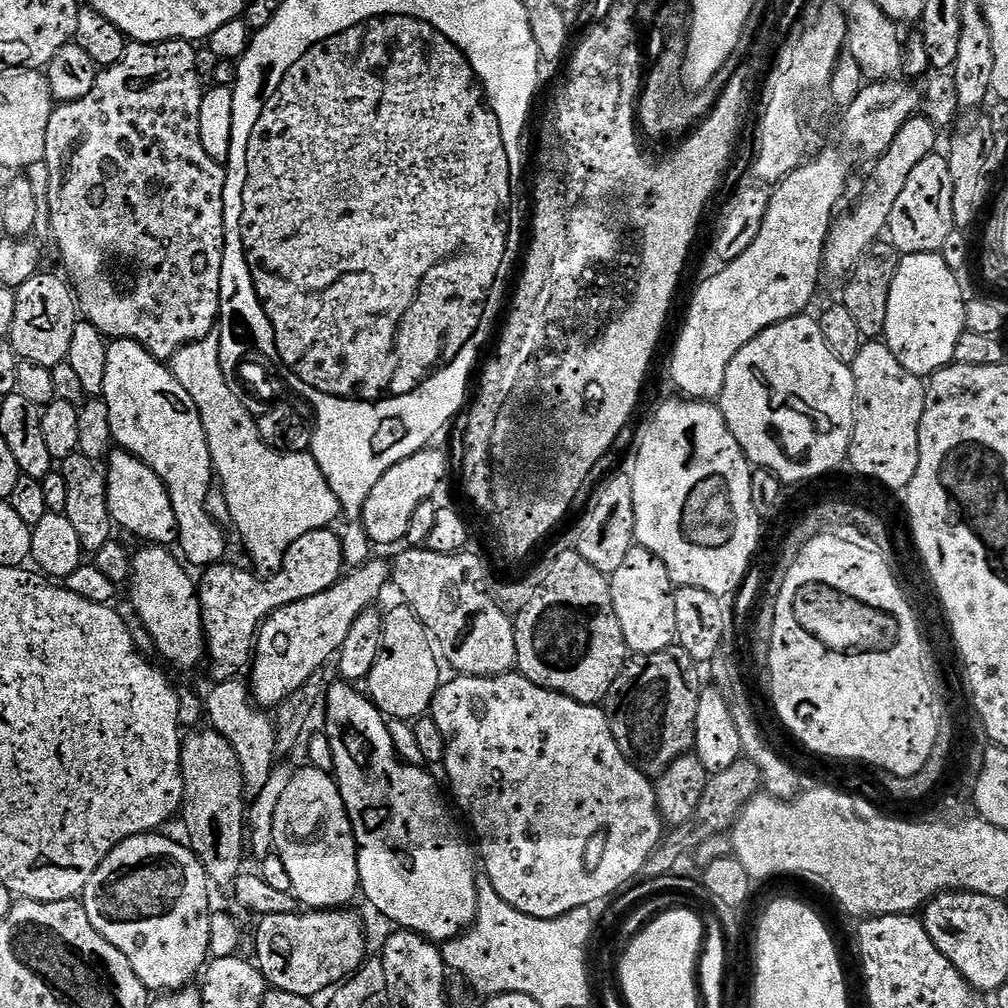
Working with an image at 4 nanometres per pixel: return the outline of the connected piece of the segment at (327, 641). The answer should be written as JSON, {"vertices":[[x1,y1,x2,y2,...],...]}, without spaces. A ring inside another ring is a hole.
{"vertices":[[369,558,363,566,349,571,332,588,324,593,306,598,304,601,294,602,278,609,260,625,259,635,255,640,254,659,251,661,250,691,252,699,261,709,272,710,277,705,298,691,308,680,317,675,315,673,327,662,328,659,335,657,340,651,342,642,346,642,346,634,350,634,350,626,354,626,354,618,358,618,367,610,373,607,376,599,384,592,384,587,389,587,392,579,393,569,384,560]]}

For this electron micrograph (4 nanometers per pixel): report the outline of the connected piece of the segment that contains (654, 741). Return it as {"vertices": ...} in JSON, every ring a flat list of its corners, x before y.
{"vertices":[[673,646,645,656,636,654,618,674,606,699,614,742,627,760,645,776,658,778,696,747,696,719,700,705,701,665,686,650]]}

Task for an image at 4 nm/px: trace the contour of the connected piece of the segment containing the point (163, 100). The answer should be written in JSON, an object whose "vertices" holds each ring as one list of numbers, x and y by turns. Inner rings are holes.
{"vertices":[[163,40,160,44,142,44,139,42,129,43,128,48,124,51,124,56,116,64,109,64,97,75,94,82,94,90,90,90,90,94,86,94,86,98,78,98,69,104,60,104,53,107,52,117,50,118,50,126,46,126,46,154,43,163,48,164,46,175,49,178,49,192,46,197,48,204,48,220,52,223,52,236,56,239,56,248,60,251,60,256,64,259,66,267,72,271,71,279,77,285,84,284,78,288,78,304,82,309,83,315,94,326,98,326,98,330,112,340,133,340,141,344,155,360,161,362,171,361,176,351,185,348,187,344,198,342,202,338,213,335,214,329,218,324,220,315,220,279,222,278,222,262,224,261,224,187,228,181,228,172,225,165,214,162,214,158,210,158,210,154,206,154,206,149,202,146,202,138,198,130,198,113,202,110,202,98,206,91,205,85,200,79,198,70,196,69,196,53,197,49,193,47,187,40],[120,263,124,267,124,277,121,278,118,273,112,272,111,264]]}

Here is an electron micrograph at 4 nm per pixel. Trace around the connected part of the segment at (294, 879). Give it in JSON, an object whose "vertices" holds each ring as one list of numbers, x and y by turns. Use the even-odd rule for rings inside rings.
{"vertices":[[306,766,305,769,299,770,293,775,290,785,286,788,282,799,278,802,277,813,274,820,274,840,275,853,282,858,282,862,286,865,286,870,289,871,290,882,292,883,292,892,301,905,307,906,312,910,340,910,351,902,355,896,358,896,360,887,360,875,358,874,357,866,357,850,356,838,353,834,353,826,349,820,348,812,345,810,345,804,342,802,340,788,337,786,335,779,327,772,320,771,317,768]]}

